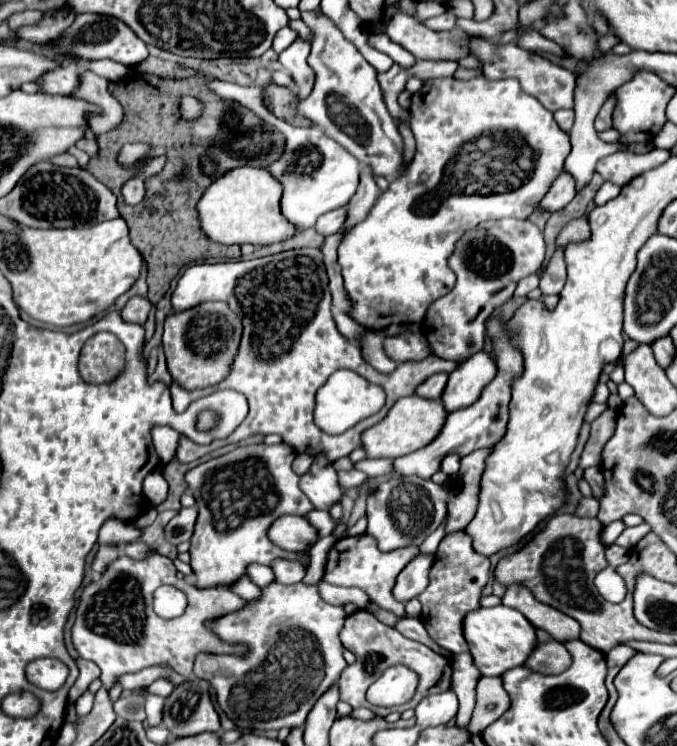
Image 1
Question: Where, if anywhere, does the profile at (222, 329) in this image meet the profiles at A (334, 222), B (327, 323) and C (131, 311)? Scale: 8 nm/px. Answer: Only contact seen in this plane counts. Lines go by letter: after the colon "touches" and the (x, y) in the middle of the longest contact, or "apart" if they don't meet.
A: apart
B: touches (241, 335)
C: apart

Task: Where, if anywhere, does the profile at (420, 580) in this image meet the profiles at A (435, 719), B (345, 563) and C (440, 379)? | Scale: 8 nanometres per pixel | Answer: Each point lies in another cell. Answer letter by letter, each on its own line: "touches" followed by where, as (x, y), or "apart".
A: apart
B: touches (398, 576)
C: apart

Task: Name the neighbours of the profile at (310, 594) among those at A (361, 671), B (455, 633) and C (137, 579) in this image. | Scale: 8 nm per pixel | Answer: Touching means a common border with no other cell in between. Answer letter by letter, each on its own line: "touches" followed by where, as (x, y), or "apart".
A: touches (340, 674)
B: apart
C: touches (219, 653)

